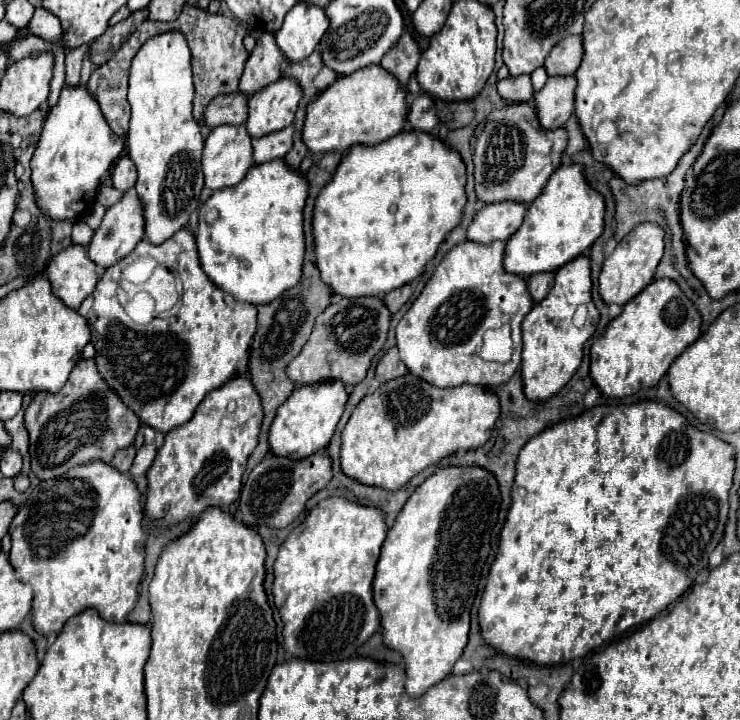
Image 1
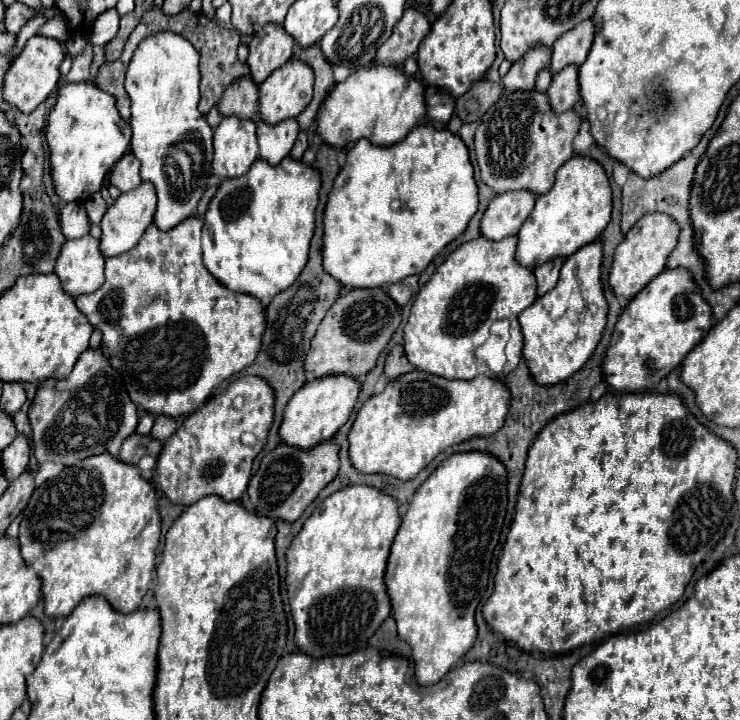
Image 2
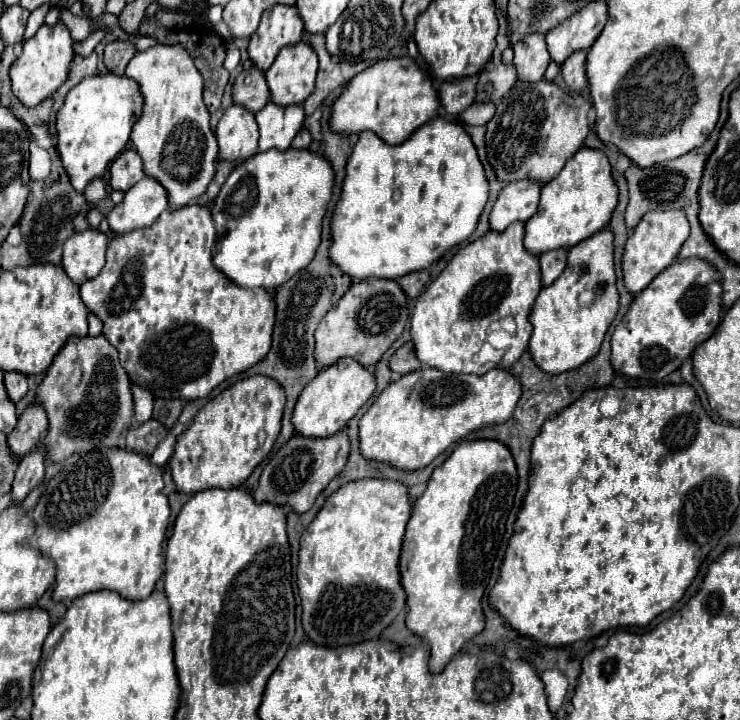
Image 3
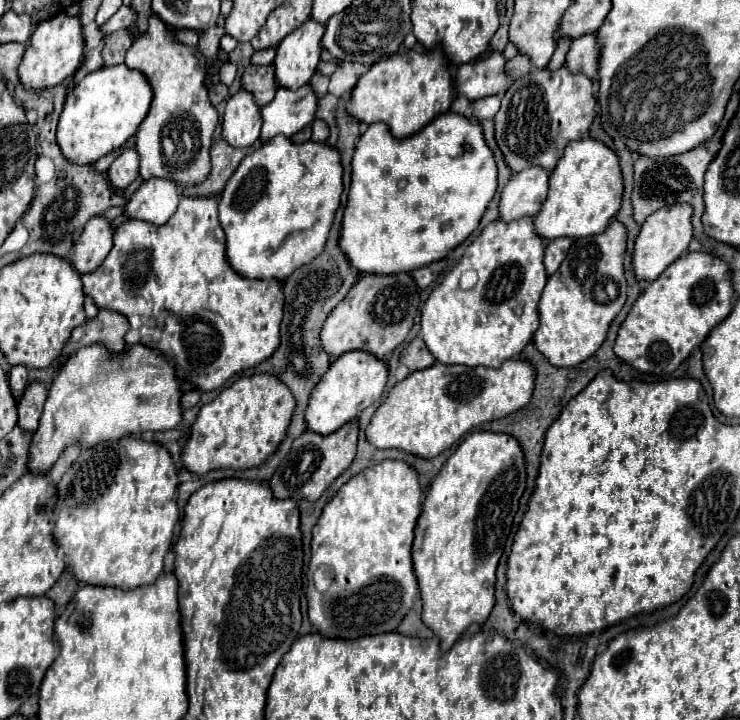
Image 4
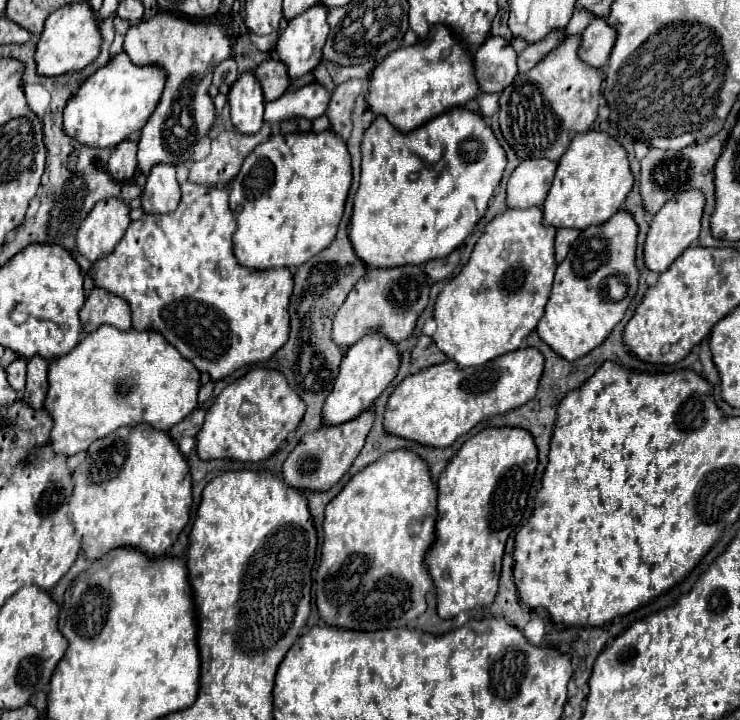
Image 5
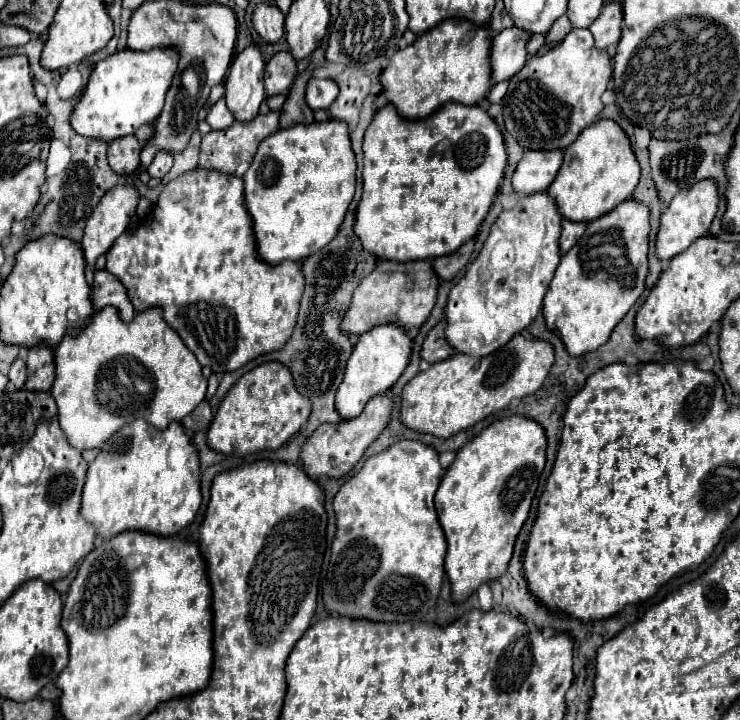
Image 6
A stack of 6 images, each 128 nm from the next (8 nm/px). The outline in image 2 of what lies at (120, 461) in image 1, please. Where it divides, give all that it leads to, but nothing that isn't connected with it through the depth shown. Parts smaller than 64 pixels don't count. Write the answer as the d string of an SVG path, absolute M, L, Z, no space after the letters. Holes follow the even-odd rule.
M134 432L132 436L128 436L128 440L124 440L118 458L124 460L124 462L128 462L128 464L138 464L138 460L144 454L158 456L160 452L162 452L162 442L160 440Z

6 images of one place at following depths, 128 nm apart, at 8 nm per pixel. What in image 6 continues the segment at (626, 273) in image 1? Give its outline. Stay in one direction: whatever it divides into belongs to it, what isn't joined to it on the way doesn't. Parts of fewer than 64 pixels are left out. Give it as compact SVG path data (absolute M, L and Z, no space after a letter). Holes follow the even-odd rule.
M700 180L686 190L680 190L660 218L660 232L656 236L656 256L660 260L670 260L676 254L684 252L698 236L708 234L708 228L718 212L718 202L720 194L716 180Z

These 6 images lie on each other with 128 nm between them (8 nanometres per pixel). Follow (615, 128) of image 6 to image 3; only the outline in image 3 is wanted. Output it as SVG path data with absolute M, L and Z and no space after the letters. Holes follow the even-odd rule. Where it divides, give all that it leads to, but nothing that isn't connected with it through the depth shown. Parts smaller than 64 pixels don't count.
M582 146L566 162L562 172L542 186L542 198L536 216L526 222L524 246L532 254L542 254L554 248L572 248L580 240L590 238L608 226L616 208L618 188L612 178L612 166L602 150Z

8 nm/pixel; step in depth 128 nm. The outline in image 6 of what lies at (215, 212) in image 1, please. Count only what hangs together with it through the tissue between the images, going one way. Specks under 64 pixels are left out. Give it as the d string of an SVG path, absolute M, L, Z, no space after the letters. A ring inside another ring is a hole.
M336 120L282 128L260 142L252 166L242 178L246 208L254 222L254 236L262 260L270 264L280 264L284 260L302 260L332 242L354 196L354 172L356 160L350 148L348 124L338 124Z

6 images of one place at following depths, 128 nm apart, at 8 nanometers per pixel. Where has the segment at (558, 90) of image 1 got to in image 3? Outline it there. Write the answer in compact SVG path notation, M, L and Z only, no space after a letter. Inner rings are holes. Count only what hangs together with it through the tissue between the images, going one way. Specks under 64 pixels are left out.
M574 52L564 64L562 64L562 76L570 90L580 92L588 86L588 76L584 72L586 68L586 52Z

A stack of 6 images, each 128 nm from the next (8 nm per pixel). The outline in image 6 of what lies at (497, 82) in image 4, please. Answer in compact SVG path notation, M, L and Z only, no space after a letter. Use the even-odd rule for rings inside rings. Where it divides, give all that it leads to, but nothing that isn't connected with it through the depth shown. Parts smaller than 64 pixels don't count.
M506 28L496 32L492 38L492 78L494 82L502 82L512 78L528 60L526 44L532 38L532 32L524 32L522 28Z

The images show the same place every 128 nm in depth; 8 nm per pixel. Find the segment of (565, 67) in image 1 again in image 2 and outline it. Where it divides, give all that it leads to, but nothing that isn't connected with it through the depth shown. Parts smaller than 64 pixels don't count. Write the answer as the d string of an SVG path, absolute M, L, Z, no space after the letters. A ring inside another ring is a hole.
M588 18L584 20L584 24L576 24L572 32L564 32L564 36L556 40L550 64L552 72L560 72L568 64L582 64L586 60L596 34L594 26L596 26L594 20Z

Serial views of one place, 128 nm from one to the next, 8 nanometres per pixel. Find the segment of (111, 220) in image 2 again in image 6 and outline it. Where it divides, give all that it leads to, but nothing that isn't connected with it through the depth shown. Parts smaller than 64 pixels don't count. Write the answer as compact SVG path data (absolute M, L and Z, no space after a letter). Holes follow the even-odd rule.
M158 152L156 156L154 156L154 162L150 164L150 168L148 168L148 174L150 176L154 176L154 178L162 178L162 176L166 176L168 174L168 170L172 168L172 154L170 152Z

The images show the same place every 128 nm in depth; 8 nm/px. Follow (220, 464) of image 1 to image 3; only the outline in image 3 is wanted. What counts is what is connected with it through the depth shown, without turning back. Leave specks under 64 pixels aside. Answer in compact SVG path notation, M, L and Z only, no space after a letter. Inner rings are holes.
M248 376L226 388L216 398L208 400L200 412L196 414L190 428L178 436L174 456L170 458L172 478L176 482L178 492L198 492L204 488L236 488L240 486L252 470L268 456L272 450L278 434L280 434L280 420L284 414L284 388L276 384L276 380L268 376Z

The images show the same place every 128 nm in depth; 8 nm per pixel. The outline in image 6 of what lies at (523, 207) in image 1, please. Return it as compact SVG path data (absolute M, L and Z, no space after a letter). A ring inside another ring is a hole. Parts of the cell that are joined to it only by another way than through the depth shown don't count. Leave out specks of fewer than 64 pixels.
M526 150L512 178L518 194L534 194L548 190L562 166L562 150Z

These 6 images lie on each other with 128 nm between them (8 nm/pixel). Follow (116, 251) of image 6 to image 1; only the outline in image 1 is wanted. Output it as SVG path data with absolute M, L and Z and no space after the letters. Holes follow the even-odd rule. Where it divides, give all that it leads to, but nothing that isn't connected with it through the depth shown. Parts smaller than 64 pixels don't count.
M188 228L176 232L164 244L152 244L146 238L140 240L132 254L104 270L96 284L96 290L80 304L78 312L86 318L90 326L96 346L96 364L102 378L120 394L124 404L132 412L136 412L136 416L144 424L164 434L188 422L204 396L230 380L238 362L248 356L248 348L256 332L256 306L248 302L236 302L230 294L212 284L212 280L204 274L198 262L196 236ZM140 290L148 292L156 300L154 316L160 316L170 308L169 314L177 305L176 314L172 314L170 318L152 318L148 324L132 324L125 310L126 298L130 300Z

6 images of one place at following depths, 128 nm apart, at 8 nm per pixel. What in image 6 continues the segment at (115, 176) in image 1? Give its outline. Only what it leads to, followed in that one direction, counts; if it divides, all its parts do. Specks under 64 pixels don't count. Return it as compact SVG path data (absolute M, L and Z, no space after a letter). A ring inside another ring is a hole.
M124 136L108 144L108 162L116 174L130 176L140 166L140 142L134 136Z

